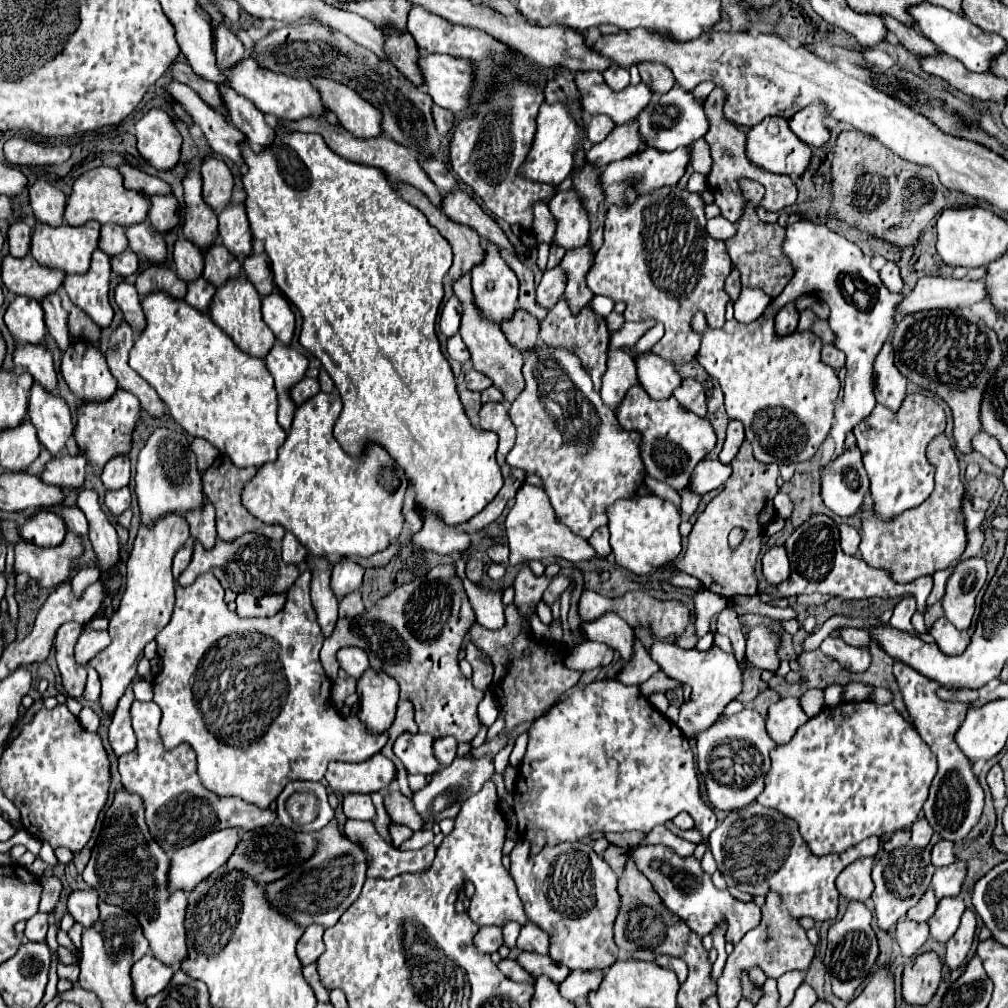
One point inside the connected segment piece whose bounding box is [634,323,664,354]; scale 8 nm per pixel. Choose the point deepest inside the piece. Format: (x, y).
(651, 337)

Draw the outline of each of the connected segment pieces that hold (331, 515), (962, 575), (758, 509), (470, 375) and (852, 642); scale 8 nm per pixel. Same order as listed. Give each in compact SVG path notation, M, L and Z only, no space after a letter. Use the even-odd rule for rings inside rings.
M319 392L311 396L295 410L295 420L291 432L287 434L285 444L279 448L275 462L263 464L257 470L257 476L245 484L241 490L243 506L261 522L281 524L287 532L293 532L299 542L313 556L331 556L331 554L359 554L371 556L385 550L391 544L391 538L401 534L403 526L403 496L407 490L405 472L393 464L391 456L379 444L369 446L365 456L353 460L339 444L333 440L333 426L341 414L341 398L337 392Z
M981 556L959 560L947 580L941 600L945 616L957 630L967 630L975 612L975 598L987 580L987 566Z
M747 440L741 444L731 466L733 474L725 482L723 492L719 492L707 504L707 508L701 514L701 520L697 518L697 522L693 524L683 560L673 564L675 570L695 576L705 590L711 590L723 598L735 598L739 594L757 594L755 564L761 550L761 540L765 536L765 528L775 518L773 496L777 494L779 478L779 466L757 462ZM733 528L741 528L745 532L745 538L737 548L731 548L727 542L727 536Z
M471 370L471 372L467 372L467 374L465 374L465 384L467 384L467 388L469 388L469 390L483 392L483 390L487 390L487 388L491 386L491 380L489 380L487 376L483 376L481 372Z
M841 628L839 634L841 634L841 638L843 638L849 646L867 648L867 646L871 644L869 632L865 632L865 630L857 630L857 628Z

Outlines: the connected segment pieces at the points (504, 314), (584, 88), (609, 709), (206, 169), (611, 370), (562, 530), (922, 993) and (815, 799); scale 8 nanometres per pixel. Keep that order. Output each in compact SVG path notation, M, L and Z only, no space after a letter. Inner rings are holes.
M487 242L485 260L483 264L473 266L471 276L475 302L479 310L485 312L483 316L497 322L511 318L517 308L519 282L493 242Z
M577 72L575 80L583 110L587 114L607 114L617 126L633 122L637 112L641 112L653 98L653 90L645 82L629 84L615 92L605 84L601 72Z
M617 680L591 682L555 704L529 728L529 746L515 786L515 814L519 820L519 838L533 844L533 854L539 854L545 846L575 842L597 832L651 832L679 812L691 814L694 828L705 840L717 826L713 808L703 802L699 792L699 774L689 740L649 704L639 686L625 686Z
M205 156L201 164L201 176L203 176L203 200L215 212L223 210L225 204L231 200L233 188L233 174L229 166L223 160Z
M611 348L607 356L607 370L601 378L599 390L601 400L615 410L625 398L627 390L635 384L637 384L637 368L633 358L621 348Z
M523 484L515 496L515 506L509 510L507 514L507 520L505 520L505 526L507 526L507 538L509 538L509 548L511 548L511 556L509 556L509 562L513 566L517 564L523 564L523 562L529 562L529 560L543 560L543 558L551 558L551 556L559 556L559 558L565 558L573 564L577 562L583 562L583 560L593 560L593 558L601 558L593 548L591 544L573 534L565 524L561 524L557 518L555 518L555 512L549 504L549 498L545 496L545 492L537 486L531 486L531 484Z
M935 952L919 954L903 972L903 1000L925 1006L941 982L941 960Z
M871 700L843 702L839 706L825 706L797 730L789 744L777 746L771 752L771 770L765 776L765 790L759 794L757 802L793 818L811 852L825 856L845 852L867 836L885 836L909 828L927 800L935 772L935 754L915 732L913 724L891 704L879 706ZM873 732L877 732L877 784L873 784Z

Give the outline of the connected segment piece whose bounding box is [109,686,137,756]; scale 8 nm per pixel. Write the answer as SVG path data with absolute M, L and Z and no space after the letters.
M129 686L125 696L119 700L113 722L109 726L109 744L111 744L111 748L117 756L133 752L135 746L137 746L135 734L133 734L133 728L131 728L131 718L129 718L131 702L133 702L133 688Z

